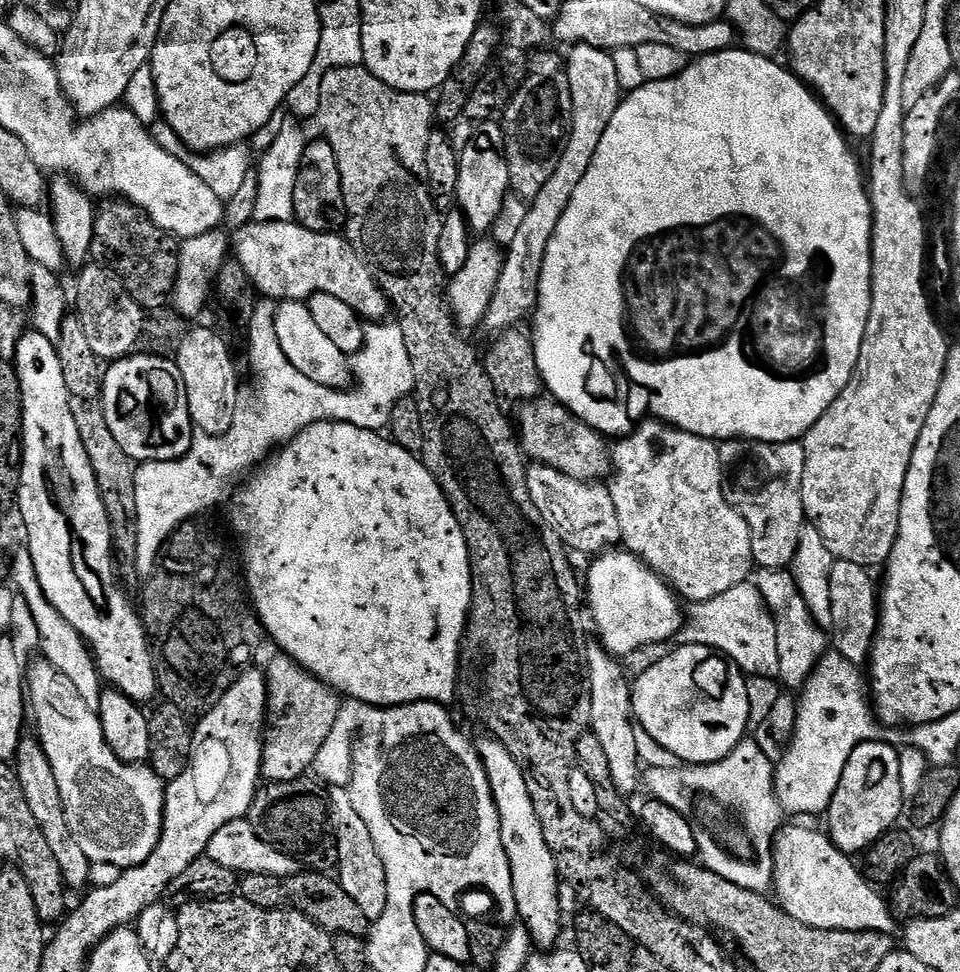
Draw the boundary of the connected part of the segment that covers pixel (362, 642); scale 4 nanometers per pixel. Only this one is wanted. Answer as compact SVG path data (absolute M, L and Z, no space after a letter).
M337 420L318 422L302 429L276 454L276 461L269 468L257 467L256 476L250 477L232 500L232 528L244 551L242 576L265 633L283 655L294 658L294 662L348 700L372 704L376 708L399 708L401 704L417 704L423 700L451 705L451 700L458 696L460 646L464 643L468 611L472 608L472 563L462 526L434 474L430 474L419 455L407 452L387 435Z

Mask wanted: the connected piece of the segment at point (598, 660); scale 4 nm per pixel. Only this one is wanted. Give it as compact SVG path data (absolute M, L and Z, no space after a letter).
M593 647L588 653L588 677L592 691L592 722L590 731L606 749L610 761L610 774L614 786L622 794L628 794L642 784L640 768L640 744L636 741L638 728L632 715L632 684L624 677L624 668L617 657L609 654L603 647Z

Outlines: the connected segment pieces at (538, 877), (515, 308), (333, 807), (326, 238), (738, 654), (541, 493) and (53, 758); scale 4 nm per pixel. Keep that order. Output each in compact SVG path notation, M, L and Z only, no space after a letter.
M487 738L479 741L480 761L488 774L488 781L495 796L496 809L500 814L502 848L512 871L512 889L516 910L523 925L528 927L533 941L548 948L560 932L560 884L562 877L556 869L556 859L544 837L542 822L534 810L532 795L520 763L512 757L501 740Z
M577 44L571 49L572 53L567 53L566 63L568 65L568 77L570 78L570 94L572 95L572 136L568 140L568 151L562 154L562 162L558 162L558 170L554 170L552 177L546 182L546 186L542 186L542 190L538 190L538 194L527 205L528 213L520 220L520 225L516 228L516 233L512 236L512 241L509 242L508 248L506 244L506 255L504 257L504 266L502 274L498 280L498 286L494 290L494 298L490 302L490 306L484 315L483 327L489 328L492 334L507 332L509 328L515 328L523 325L523 320L527 321L529 317L536 311L536 303L538 302L538 294L540 293L540 279L542 278L542 262L546 258L546 246L550 246L550 238L554 238L554 230L558 230L558 222L562 222L562 214L566 214L566 206L570 206L570 198L574 198L574 190L578 190L578 182L582 182L582 178L586 178L586 170L588 164L594 158L594 154L598 150L598 142L602 142L602 134L606 134L606 126L610 126L610 118L614 118L614 110L618 110L622 99L622 91L620 92L620 72L616 69L616 64L612 61L613 53L603 48L595 48L589 44Z
M344 788L331 789L330 819L336 833L336 845L338 846L336 863L342 890L346 890L346 894L350 894L354 902L358 902L362 914L366 914L369 922L375 922L386 910L388 901L386 870L378 854L378 846L374 846L374 838L370 838L370 830L366 822L362 822L358 810L354 810L354 802L350 802L350 794Z
M251 222L234 232L234 258L239 261L261 297L273 302L302 300L307 302L316 292L342 298L368 322L380 322L390 312L390 301L376 282L376 273L354 250L343 235L311 232L301 224Z
M755 583L730 586L726 594L718 594L718 598L710 598L701 604L693 603L689 608L692 609L687 609L684 627L678 633L680 644L710 646L734 661L749 677L779 677L778 630Z
M533 463L528 470L528 485L538 514L573 553L603 554L621 543L618 510L614 510L614 498L603 483L575 480L550 466Z
M46 659L38 662L26 672L26 694L30 699L30 712L36 715L36 732L40 744L44 748L46 758L50 758L50 766L54 770L54 778L58 778L58 790L62 794L62 806L66 810L66 822L70 822L70 830L74 838L78 838L78 846L93 864L110 862L122 870L144 864L160 841L164 829L164 789L165 781L161 780L151 767L137 766L122 762L114 754L114 750L106 742L106 734L102 730L99 715L82 702L82 694L74 687L74 682L66 678Z

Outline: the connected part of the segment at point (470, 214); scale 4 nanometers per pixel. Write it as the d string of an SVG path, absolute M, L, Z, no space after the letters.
M480 122L475 125L472 137L459 149L458 180L454 183L459 211L468 220L473 233L488 234L496 224L500 211L504 208L504 199L510 196L512 179L508 155L504 152L504 129L496 122Z

